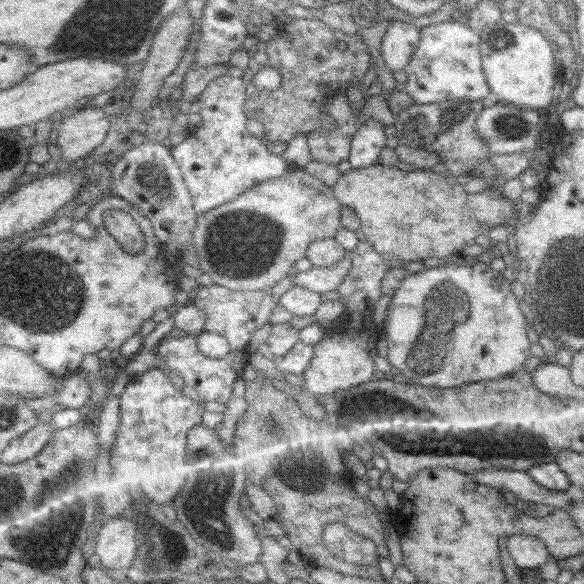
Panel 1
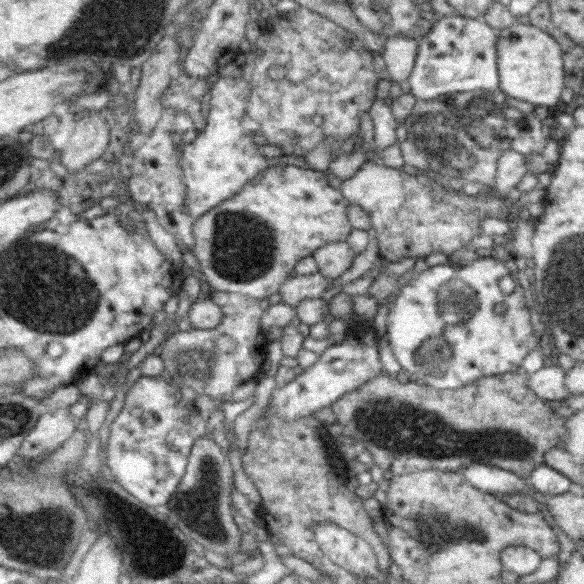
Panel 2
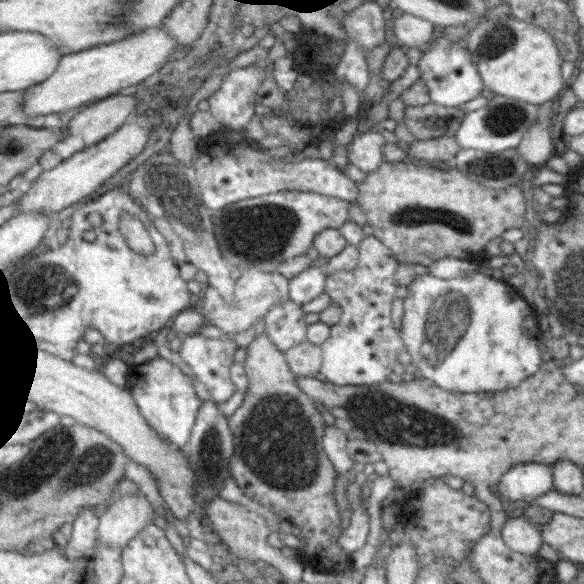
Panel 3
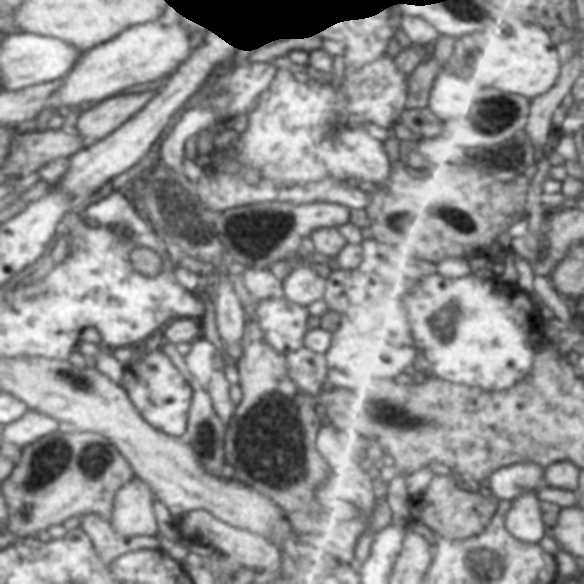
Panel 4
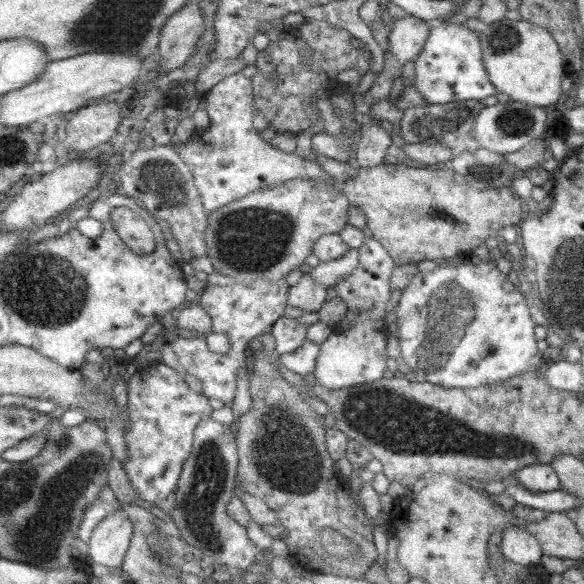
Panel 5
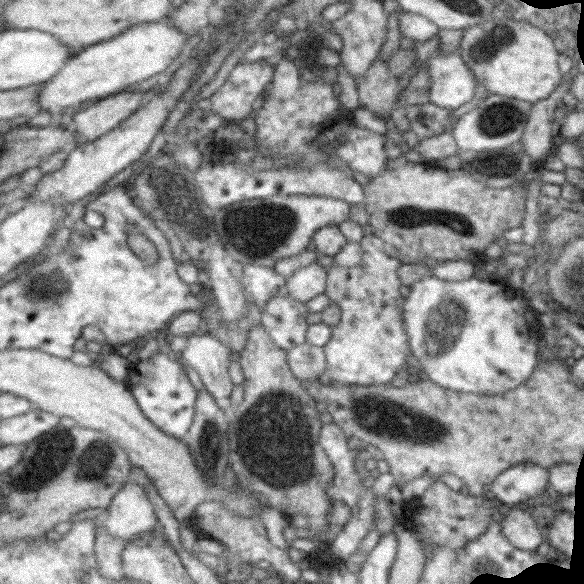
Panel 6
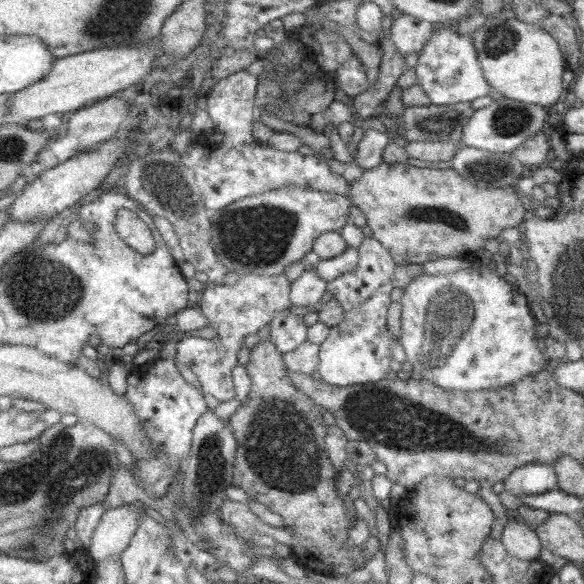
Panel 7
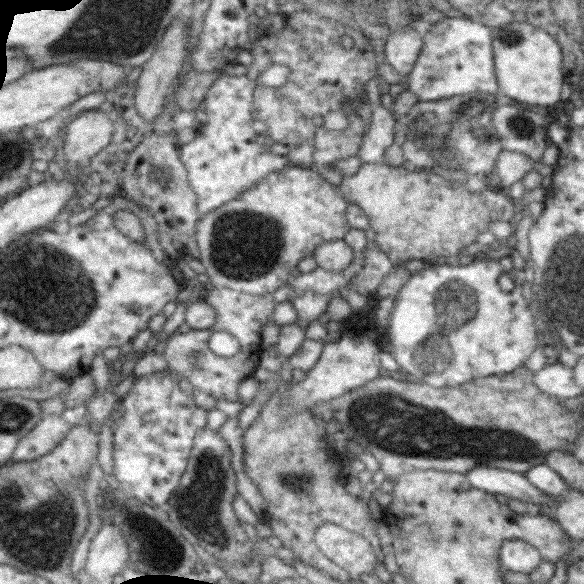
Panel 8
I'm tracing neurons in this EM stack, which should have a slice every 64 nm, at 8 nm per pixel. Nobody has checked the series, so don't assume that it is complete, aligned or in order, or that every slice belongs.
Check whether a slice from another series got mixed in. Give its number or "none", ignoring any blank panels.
none

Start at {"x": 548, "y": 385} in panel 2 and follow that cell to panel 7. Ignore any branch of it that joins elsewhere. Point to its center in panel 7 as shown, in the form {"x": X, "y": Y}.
{"x": 576, "y": 376}

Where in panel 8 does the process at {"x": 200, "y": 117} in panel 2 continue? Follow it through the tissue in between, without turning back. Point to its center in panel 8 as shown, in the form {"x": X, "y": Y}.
{"x": 197, "y": 85}

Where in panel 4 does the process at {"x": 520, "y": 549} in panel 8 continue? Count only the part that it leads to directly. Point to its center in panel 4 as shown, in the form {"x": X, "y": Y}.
{"x": 524, "y": 520}

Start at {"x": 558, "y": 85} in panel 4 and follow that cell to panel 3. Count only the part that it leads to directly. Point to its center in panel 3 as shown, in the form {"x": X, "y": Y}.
{"x": 536, "y": 148}

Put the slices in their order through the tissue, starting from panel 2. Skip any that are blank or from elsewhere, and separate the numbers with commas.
2, 8, 1, 5, 7, 3, 6, 4

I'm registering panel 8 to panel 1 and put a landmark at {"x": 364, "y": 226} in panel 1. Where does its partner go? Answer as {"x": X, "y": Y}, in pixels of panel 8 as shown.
{"x": 371, "y": 224}

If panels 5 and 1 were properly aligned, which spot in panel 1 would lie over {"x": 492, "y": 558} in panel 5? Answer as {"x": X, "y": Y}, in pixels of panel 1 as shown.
{"x": 499, "y": 556}

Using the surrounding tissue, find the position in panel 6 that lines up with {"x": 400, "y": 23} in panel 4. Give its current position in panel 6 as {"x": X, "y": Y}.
{"x": 402, "y": 18}

